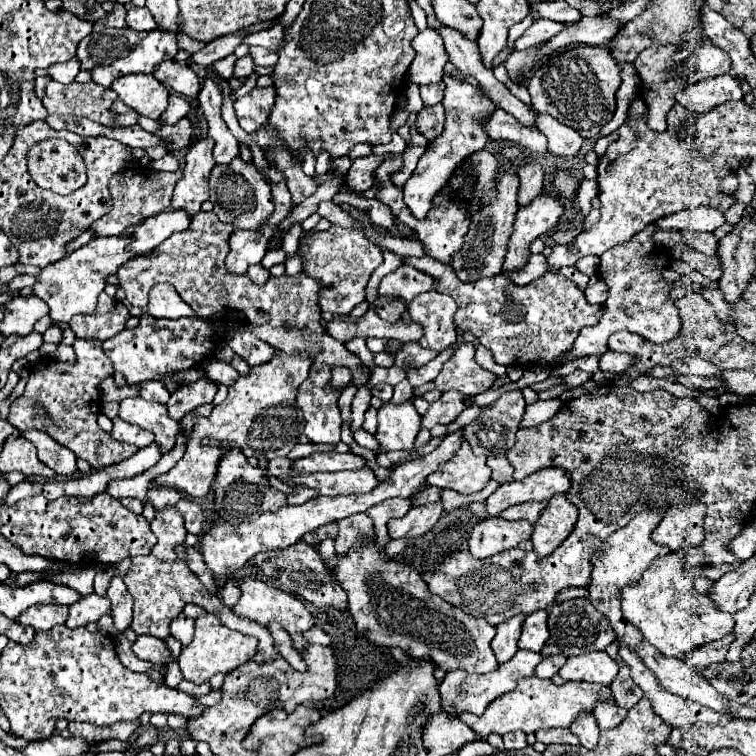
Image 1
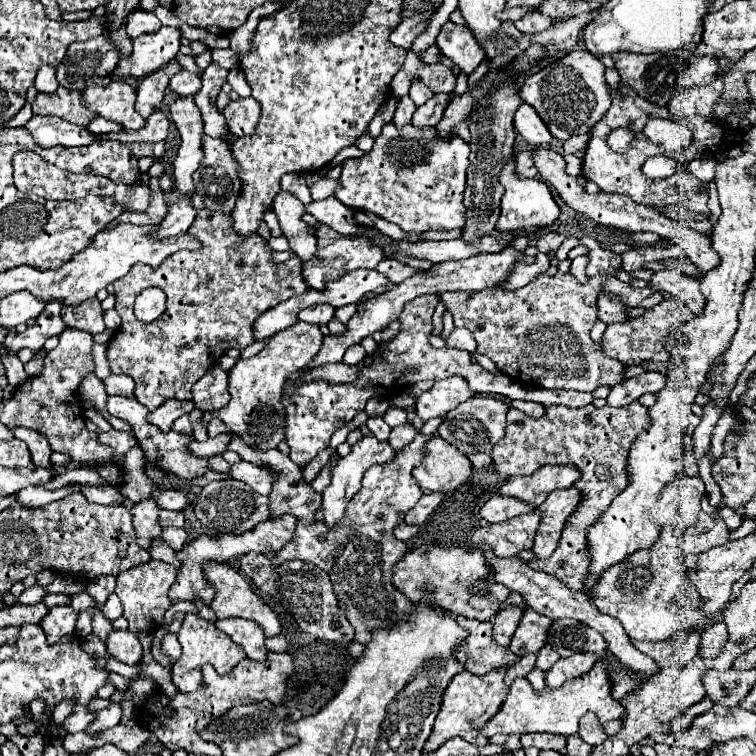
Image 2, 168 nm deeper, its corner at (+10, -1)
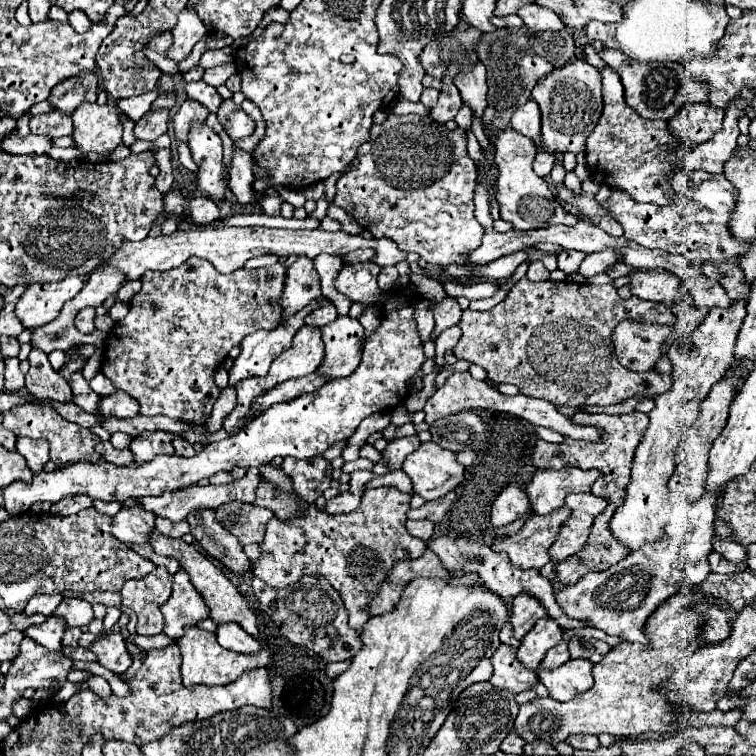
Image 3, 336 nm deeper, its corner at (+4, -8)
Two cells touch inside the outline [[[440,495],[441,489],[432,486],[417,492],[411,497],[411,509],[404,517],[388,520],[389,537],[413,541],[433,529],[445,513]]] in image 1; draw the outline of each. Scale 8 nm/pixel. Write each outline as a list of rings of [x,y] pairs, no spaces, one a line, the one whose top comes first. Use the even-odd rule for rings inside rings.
[[[428,487],[423,489],[411,497],[411,506],[423,505],[425,503],[435,502],[441,500],[441,489],[438,487]]]
[[[441,500],[411,506],[404,517],[388,520],[388,535],[392,539],[408,538],[413,541],[433,529],[443,513],[445,512]]]

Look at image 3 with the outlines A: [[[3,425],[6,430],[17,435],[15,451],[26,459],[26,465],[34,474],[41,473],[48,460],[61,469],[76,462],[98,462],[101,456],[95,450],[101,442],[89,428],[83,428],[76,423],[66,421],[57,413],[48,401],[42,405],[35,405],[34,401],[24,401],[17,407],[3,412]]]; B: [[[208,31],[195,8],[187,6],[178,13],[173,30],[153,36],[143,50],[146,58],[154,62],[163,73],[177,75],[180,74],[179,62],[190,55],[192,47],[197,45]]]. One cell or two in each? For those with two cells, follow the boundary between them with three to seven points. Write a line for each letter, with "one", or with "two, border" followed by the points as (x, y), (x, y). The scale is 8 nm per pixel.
A: two, border (17, 437), (24, 435), (43, 438), (48, 444), (48, 455), (51, 459)
B: two, border (171, 32), (172, 44), (166, 55), (178, 62)

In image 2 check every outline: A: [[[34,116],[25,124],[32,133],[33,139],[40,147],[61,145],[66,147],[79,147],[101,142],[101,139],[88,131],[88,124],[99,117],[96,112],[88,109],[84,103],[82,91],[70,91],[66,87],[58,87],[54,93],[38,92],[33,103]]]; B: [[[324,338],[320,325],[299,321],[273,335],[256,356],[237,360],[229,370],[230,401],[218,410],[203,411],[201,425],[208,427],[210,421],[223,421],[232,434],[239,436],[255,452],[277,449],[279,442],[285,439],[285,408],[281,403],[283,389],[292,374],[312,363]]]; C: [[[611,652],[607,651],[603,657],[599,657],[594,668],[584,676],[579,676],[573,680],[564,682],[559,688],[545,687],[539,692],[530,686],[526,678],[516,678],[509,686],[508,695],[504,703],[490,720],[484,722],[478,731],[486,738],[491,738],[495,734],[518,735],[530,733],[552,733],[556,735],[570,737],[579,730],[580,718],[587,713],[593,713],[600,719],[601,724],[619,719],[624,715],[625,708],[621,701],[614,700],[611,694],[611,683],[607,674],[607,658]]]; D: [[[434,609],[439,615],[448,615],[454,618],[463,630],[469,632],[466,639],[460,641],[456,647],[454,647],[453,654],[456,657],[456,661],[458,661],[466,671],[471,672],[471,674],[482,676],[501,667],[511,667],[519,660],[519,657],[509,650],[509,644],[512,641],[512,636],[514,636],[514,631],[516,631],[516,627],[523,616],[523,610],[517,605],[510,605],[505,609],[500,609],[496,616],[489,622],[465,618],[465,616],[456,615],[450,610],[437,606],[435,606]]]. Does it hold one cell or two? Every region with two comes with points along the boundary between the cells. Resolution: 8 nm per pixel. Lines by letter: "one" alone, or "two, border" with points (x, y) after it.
A: two, border (35, 115), (56, 115), (61, 119), (87, 127)
B: one
C: one
D: two, border (492, 620), (491, 637), (498, 644), (508, 648)

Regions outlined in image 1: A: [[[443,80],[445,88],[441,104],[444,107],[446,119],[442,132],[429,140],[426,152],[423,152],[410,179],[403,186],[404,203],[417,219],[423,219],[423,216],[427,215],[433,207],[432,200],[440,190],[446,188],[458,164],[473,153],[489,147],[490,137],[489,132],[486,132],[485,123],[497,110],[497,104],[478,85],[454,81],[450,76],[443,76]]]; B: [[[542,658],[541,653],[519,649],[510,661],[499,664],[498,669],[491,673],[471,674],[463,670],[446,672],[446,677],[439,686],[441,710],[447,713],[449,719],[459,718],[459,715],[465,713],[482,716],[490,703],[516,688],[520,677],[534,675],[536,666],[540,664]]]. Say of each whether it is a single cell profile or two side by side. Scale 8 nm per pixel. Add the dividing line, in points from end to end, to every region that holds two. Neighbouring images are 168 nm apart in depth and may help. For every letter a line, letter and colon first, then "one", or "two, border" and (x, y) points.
A: one
B: one

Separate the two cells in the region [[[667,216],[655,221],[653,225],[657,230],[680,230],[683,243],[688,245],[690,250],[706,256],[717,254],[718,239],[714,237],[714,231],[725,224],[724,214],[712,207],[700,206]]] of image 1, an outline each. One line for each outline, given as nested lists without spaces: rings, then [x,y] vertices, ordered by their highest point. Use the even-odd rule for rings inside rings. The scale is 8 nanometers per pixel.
[[[700,206],[667,216],[655,221],[653,225],[657,227],[657,230],[665,229],[666,231],[672,231],[674,229],[691,228],[691,230],[713,233],[725,224],[724,214],[717,209],[712,209],[712,207]]]
[[[691,228],[679,232],[682,234],[683,243],[688,245],[690,250],[696,250],[706,256],[717,254],[718,239],[714,237],[714,232],[691,230]]]

